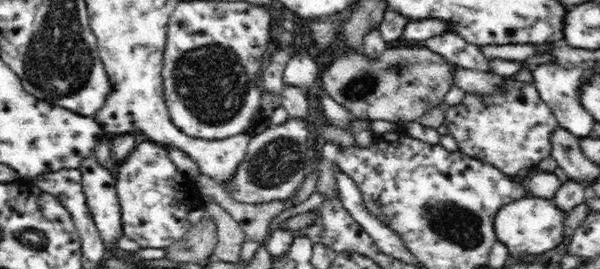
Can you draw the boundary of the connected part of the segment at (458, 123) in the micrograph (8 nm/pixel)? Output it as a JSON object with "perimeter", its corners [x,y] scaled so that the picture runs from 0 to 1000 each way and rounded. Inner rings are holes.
{"perimeter":[[[873,230],[857,275],[823,271],[825,316],[817,335],[777,346],[770,383],[742,401],[743,480],[762,524],[763,561],[818,602],[855,654],[870,628],[890,625],[918,576],[917,506],[932,457],[897,346],[887,253],[887,230]]]}

